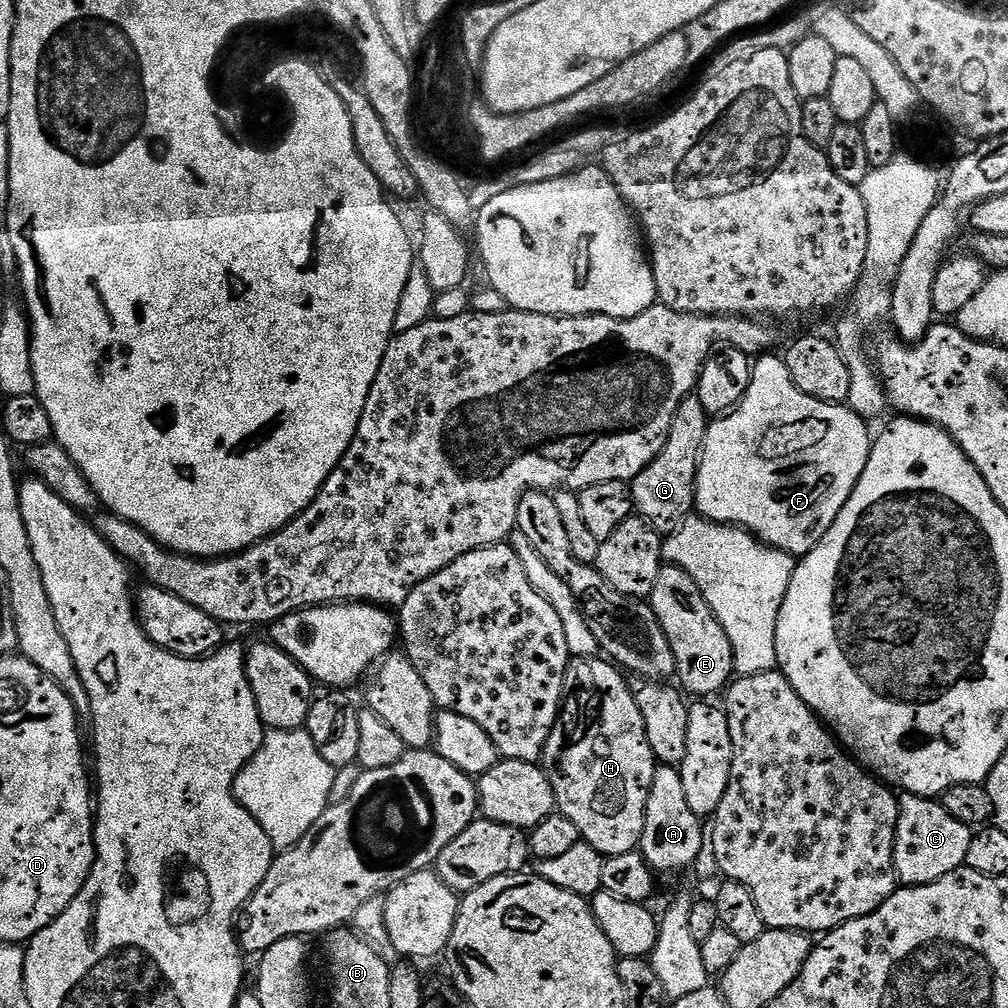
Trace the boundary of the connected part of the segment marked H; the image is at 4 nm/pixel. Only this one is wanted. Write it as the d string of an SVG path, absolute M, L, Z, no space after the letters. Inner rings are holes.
M604 658L573 659L570 672L571 683L572 680L576 683L577 696L567 697L566 711L544 743L542 757L544 773L556 795L556 807L559 815L570 818L570 822L578 826L581 841L594 846L594 850L606 858L635 852L644 833L648 795L658 761L646 738L646 722L642 722L642 710L638 710L633 685L624 681L625 673L615 663Z

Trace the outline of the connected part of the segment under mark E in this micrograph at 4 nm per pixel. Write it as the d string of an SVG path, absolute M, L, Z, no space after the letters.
M677 564L661 567L650 603L674 650L679 687L685 693L693 692L696 698L712 698L715 692L723 693L734 676L730 638L726 638L726 630L710 610L706 598L702 598L702 590L698 590L694 578Z

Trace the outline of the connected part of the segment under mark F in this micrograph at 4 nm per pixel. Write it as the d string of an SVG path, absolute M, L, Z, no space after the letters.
M772 354L761 355L764 357L753 363L752 381L739 406L729 416L709 423L696 475L695 511L705 520L742 528L772 548L803 558L834 526L834 518L838 518L862 470L866 470L874 440L868 437L869 425L864 417L844 404L827 404L802 394L783 359L768 355Z

